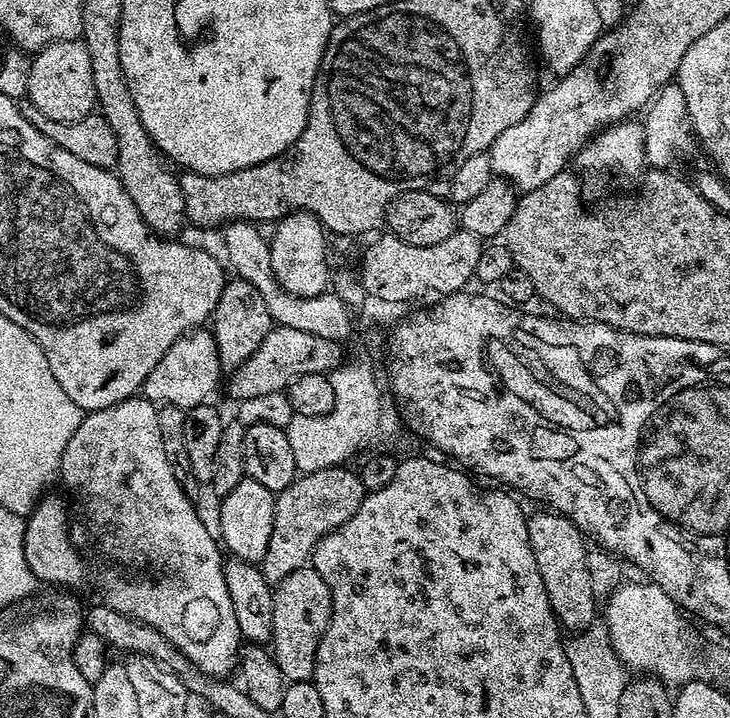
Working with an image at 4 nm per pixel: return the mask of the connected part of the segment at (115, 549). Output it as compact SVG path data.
M137 394L106 410L87 413L84 421L78 426L78 430L74 430L74 438L70 438L70 442L66 442L66 450L62 450L58 480L59 483L64 483L65 490L63 489L63 491L67 493L70 500L70 495L72 495L71 503L74 508L74 503L76 503L76 508L80 511L81 518L84 519L84 536L88 539L93 554L100 559L100 588L104 591L103 603L118 610L118 614L129 616L131 620L137 620L158 630L158 634L162 634L177 650L186 654L186 658L190 658L190 662L194 662L194 666L198 666L198 670L205 672L209 678L228 678L233 675L234 669L237 667L242 651L242 641L238 630L238 618L234 618L234 605L230 603L230 590L226 590L225 557L220 556L222 548L213 529L211 532L204 525L203 518L196 513L196 508L192 505L191 498L188 497L189 493L180 485L178 478L174 478L174 470L170 470L170 462L166 458L166 450L162 446L162 433L158 430L156 410L157 405L153 404L151 400L145 400L143 395Z

